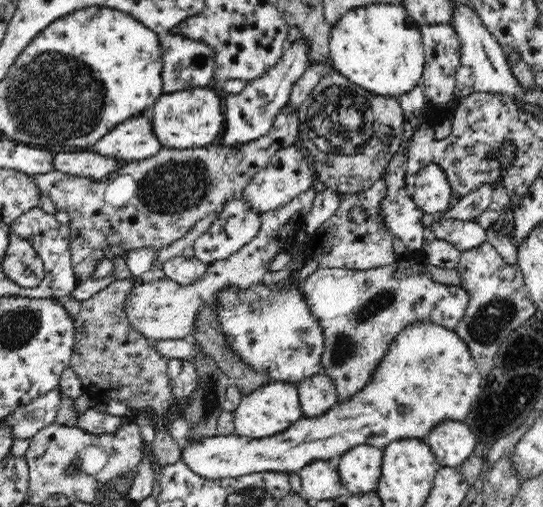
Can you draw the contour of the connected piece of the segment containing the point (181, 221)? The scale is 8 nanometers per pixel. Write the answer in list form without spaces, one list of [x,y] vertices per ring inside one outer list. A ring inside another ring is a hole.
[[[283,107],[268,134],[258,140],[229,147],[219,142],[204,148],[176,150],[162,147],[152,158],[122,162],[121,168],[110,172],[104,178],[95,180],[75,174],[51,171],[32,175],[42,195],[51,198],[57,209],[64,210],[71,217],[71,257],[76,280],[87,280],[95,266],[103,259],[115,260],[124,257],[130,250],[151,247],[160,249],[179,240],[197,222],[209,214],[219,213],[231,199],[241,198],[243,190],[254,180],[257,172],[263,170],[269,160],[281,149],[297,144],[299,131],[298,115]]]

